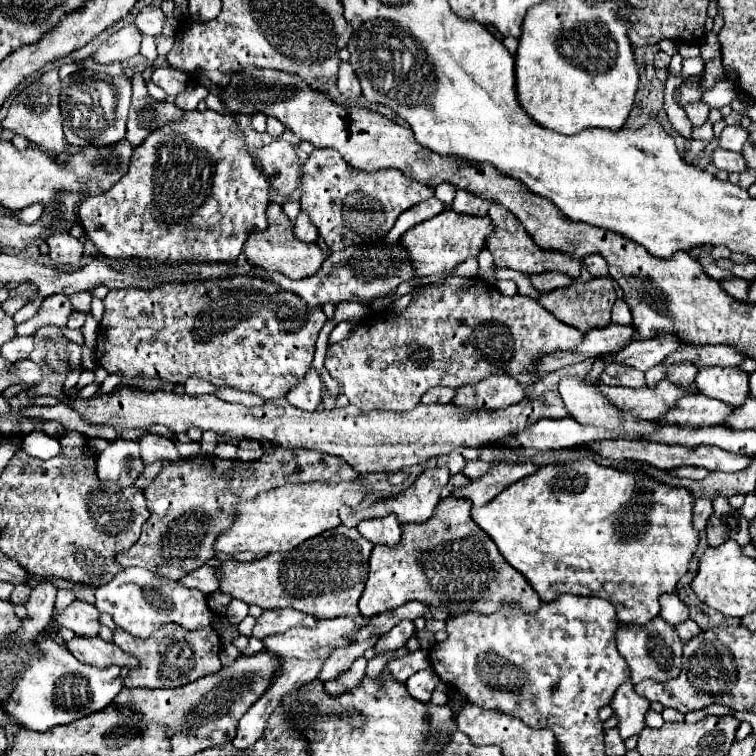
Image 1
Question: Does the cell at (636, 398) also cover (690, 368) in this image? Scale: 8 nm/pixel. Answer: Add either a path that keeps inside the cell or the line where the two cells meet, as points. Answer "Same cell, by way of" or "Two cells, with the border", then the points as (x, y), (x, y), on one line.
Two cells, with the border (646, 386), (656, 386), (660, 381), (662, 381), (662, 379), (667, 379), (668, 381), (674, 382), (674, 385), (679, 386), (690, 386), (695, 384)

